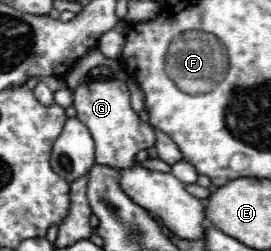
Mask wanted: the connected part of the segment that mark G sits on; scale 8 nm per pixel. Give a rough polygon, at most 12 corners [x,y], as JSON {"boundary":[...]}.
{"boundary":[[117,78],[77,86],[73,106],[95,162],[129,168],[155,144]]}

